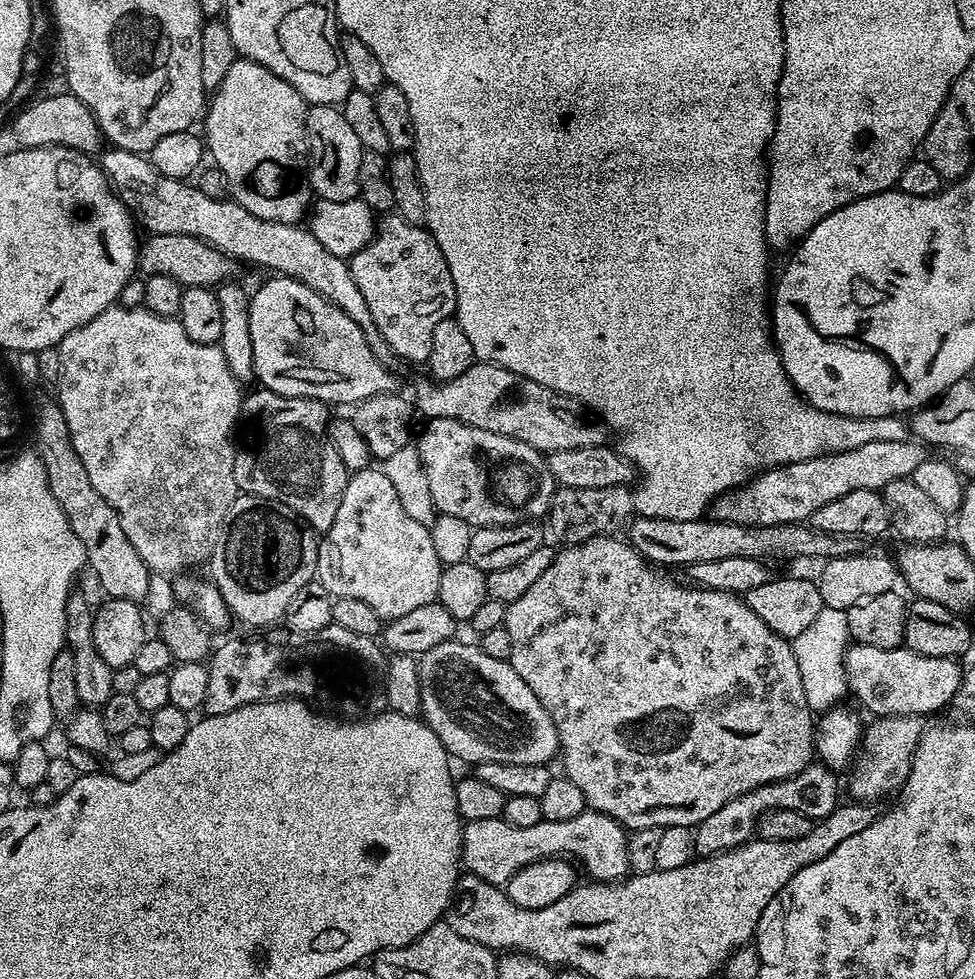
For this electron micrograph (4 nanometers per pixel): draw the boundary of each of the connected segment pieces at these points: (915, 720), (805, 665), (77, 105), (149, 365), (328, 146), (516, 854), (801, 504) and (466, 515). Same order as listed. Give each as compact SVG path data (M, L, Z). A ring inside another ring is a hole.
M885 716L873 719L872 724L863 729L860 751L857 753L849 774L848 788L855 801L876 802L878 798L896 790L899 791L908 778L912 768L912 757L915 756L916 748L922 735L921 717L918 716Z
M825 610L791 640L794 658L798 658L798 674L802 674L802 690L806 690L806 702L812 707L813 713L823 714L830 708L835 708L841 703L843 696L849 695L848 679L844 669L844 655L848 652L850 637L848 634L848 614L842 610Z
M63 95L44 96L41 100L33 99L27 106L21 107L11 121L12 132L17 140L15 143L22 148L62 146L85 154L99 153L105 147L106 141L94 114L76 96Z
M113 306L98 314L98 318L86 322L86 326L66 334L66 338L62 338L59 342L58 351L62 358L58 403L66 418L66 426L70 430L70 442L78 458L82 458L82 466L86 466L90 486L94 486L94 490L98 490L98 494L102 494L102 498L106 498L106 502L114 506L118 522L122 522L122 531L126 533L126 538L130 538L130 546L138 550L149 573L155 575L157 572L160 576L175 577L177 574L192 570L195 564L200 564L203 560L205 563L218 546L218 534L222 530L226 510L230 510L238 495L236 444L232 441L232 435L236 432L236 419L242 416L242 391L240 392L242 384L228 369L228 363L220 347L215 344L199 344L186 338L186 332L182 330L179 319L159 316L143 306L138 308Z
M313 104L304 114L304 131L308 134L310 153L310 183L319 199L330 202L355 200L360 195L358 174L362 170L362 154L366 150L358 142L339 107L330 104Z
M591 810L578 814L578 818L570 818L570 822L550 822L542 818L534 826L510 826L503 818L469 820L460 834L460 858L471 875L497 886L507 885L518 870L545 858L571 858L592 875L589 877L593 881L620 882L630 872L628 837L624 825L613 816Z
M879 440L866 442L866 446L858 446L854 450L830 452L827 456L815 456L802 462L777 464L720 493L710 505L710 516L727 524L750 524L758 528L798 524L811 518L814 510L826 506L826 502L834 502L834 498L842 498L842 494L850 494L850 490L883 490L886 482L911 478L926 458L923 450L919 443L908 440Z
M450 418L428 420L425 425L424 433L420 441L415 441L414 447L422 460L426 482L430 484L430 498L434 498L437 513L454 514L454 518L462 518L462 522L476 528L536 522L547 517L548 507L558 485L542 453L526 446L526 442L518 442L502 434L490 434L490 430L478 430Z

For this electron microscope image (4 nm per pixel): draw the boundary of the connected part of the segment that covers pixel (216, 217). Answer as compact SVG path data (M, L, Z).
M109 147L99 153L98 163L100 169L108 177L109 184L117 193L124 194L124 191L128 191L132 195L131 203L134 208L134 203L136 203L135 211L138 213L139 223L141 220L149 228L147 230L149 233L193 236L199 240L205 240L206 243L215 246L218 251L225 252L226 255L237 261L249 260L250 263L257 264L260 268L269 268L267 270L269 273L289 276L310 286L310 290L322 294L322 298L326 298L334 306L338 306L338 310L342 310L342 314L346 314L346 318L350 318L357 324L364 334L364 341L368 343L368 347L376 357L384 358L389 355L388 344L374 326L374 318L370 318L370 310L366 310L364 305L362 290L358 290L358 285L350 274L348 260L338 254L330 254L330 250L326 250L326 246L322 246L322 242L318 242L318 238L314 238L314 234L309 232L307 227L300 224L270 222L266 218L258 218L231 198L222 200L206 198L206 194L202 194L202 190L195 183L166 178L166 174L159 172L147 155L138 152Z

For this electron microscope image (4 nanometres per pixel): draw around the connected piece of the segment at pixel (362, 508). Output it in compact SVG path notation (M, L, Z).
M369 466L353 472L342 494L338 514L334 514L334 522L323 533L316 549L315 579L329 597L358 598L358 602L366 602L384 622L402 618L402 614L418 606L437 603L442 565L438 554L434 554L434 542L430 542L428 530L429 525L414 522L414 518L402 510L402 502L398 502L390 478L386 478L379 467Z

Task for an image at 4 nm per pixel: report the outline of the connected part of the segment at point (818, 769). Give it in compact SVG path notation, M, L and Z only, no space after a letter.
M813 762L790 778L780 780L776 784L763 784L761 788L756 788L752 792L747 792L730 802L726 802L726 806L722 806L722 810L710 814L710 818L706 818L701 824L695 825L695 851L701 857L705 857L717 856L720 852L739 848L740 845L753 839L753 828L759 821L760 815L775 808L801 812L803 816L808 817L813 822L826 818L835 810L838 801L841 799L841 797L839 798L840 792L836 789L836 776L837 773L833 769L827 768L822 763Z

